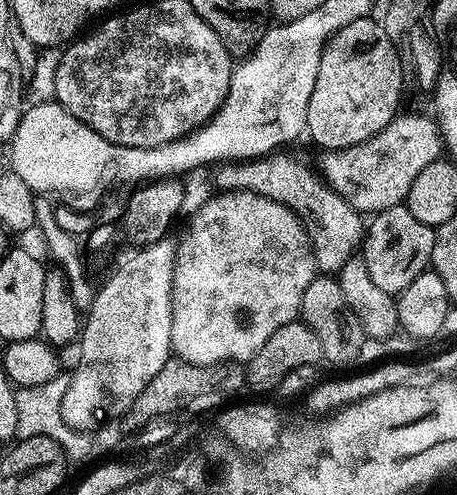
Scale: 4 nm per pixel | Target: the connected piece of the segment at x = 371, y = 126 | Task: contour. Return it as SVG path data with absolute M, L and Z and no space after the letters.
M367 16L360 20L352 20L352 24L348 24L344 28L340 28L335 34L326 41L324 52L320 56L320 72L316 72L316 88L312 88L312 100L308 100L308 116L306 117L305 133L310 134L310 138L318 146L323 146L321 149L326 152L337 152L340 150L347 150L358 144L364 144L372 136L379 134L382 129L388 125L393 118L398 117L400 107L398 105L402 102L402 62L404 66L404 58L398 55L396 42L385 34L385 28L382 27L381 21L375 20L373 17Z

